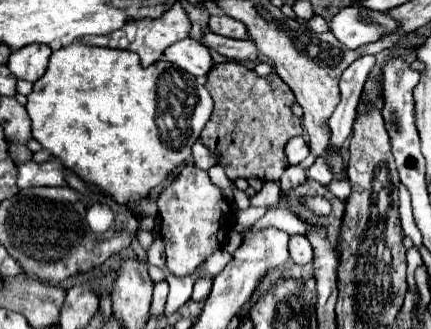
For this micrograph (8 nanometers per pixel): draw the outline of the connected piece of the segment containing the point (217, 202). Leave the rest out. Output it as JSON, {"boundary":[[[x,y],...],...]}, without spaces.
{"boundary":[[[196,165],[184,167],[178,179],[160,195],[156,205],[162,219],[160,235],[166,243],[166,265],[174,275],[184,277],[194,273],[206,257],[210,257],[222,247],[216,233],[222,223],[228,223],[226,227],[230,227],[232,209],[224,199],[222,191],[210,181],[208,171]]]}

